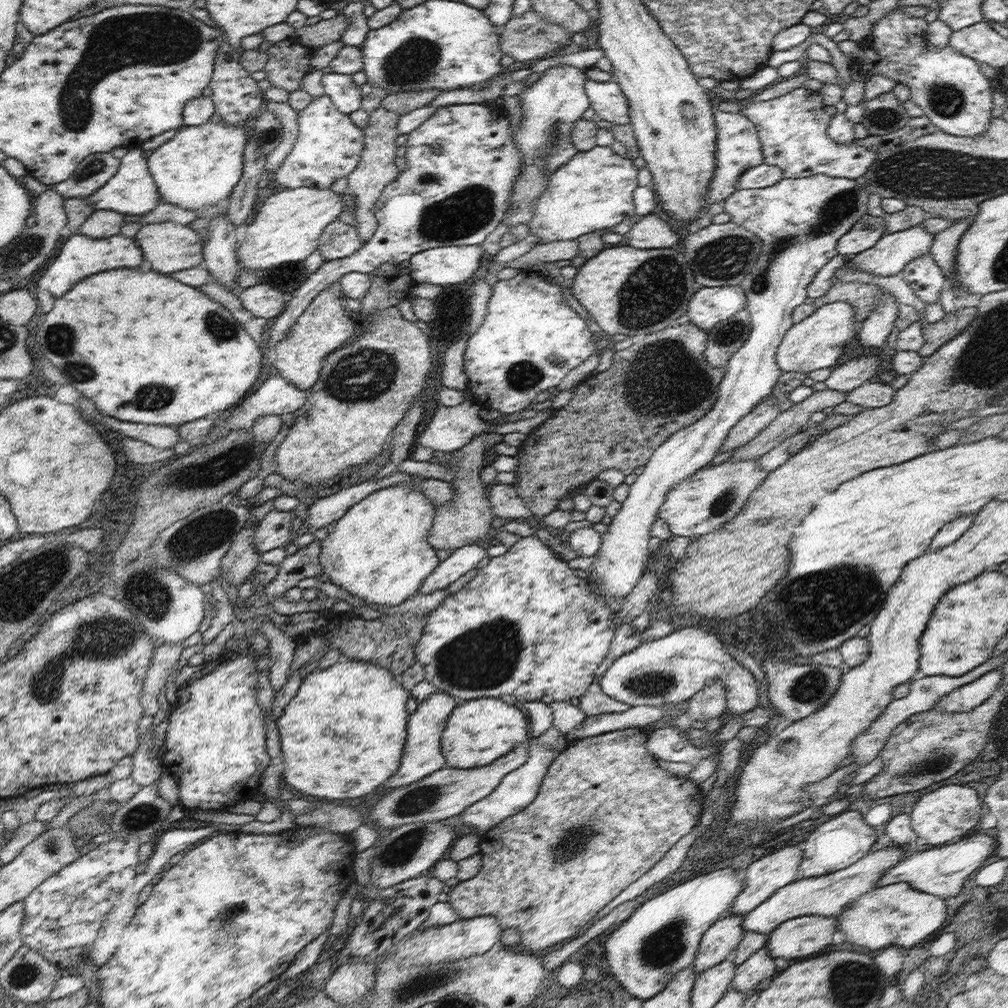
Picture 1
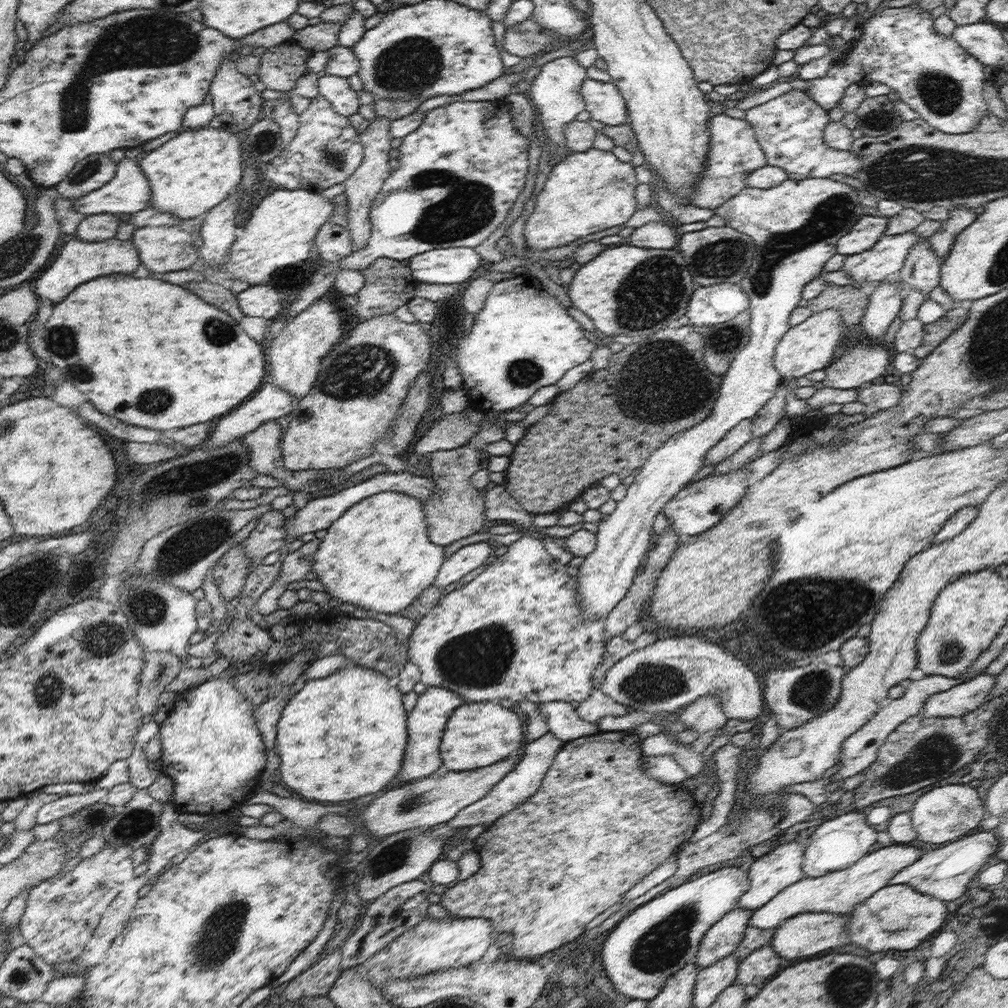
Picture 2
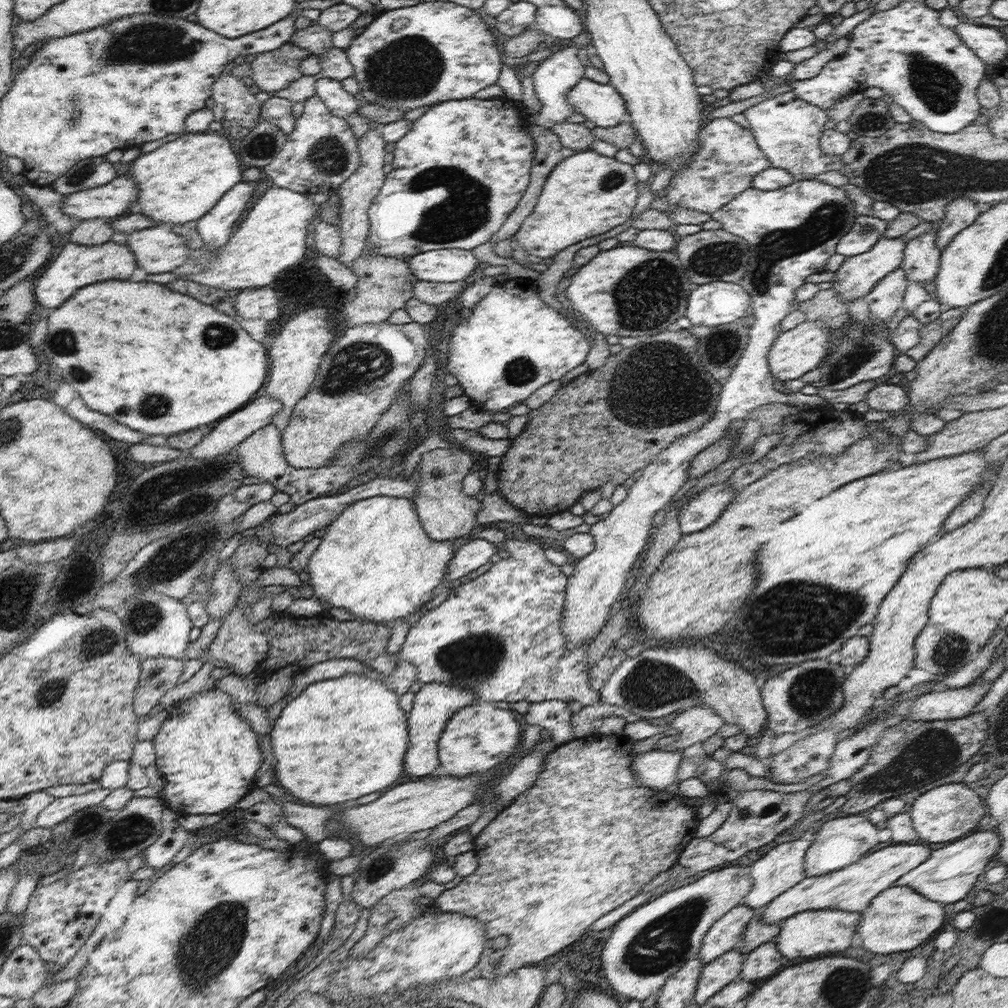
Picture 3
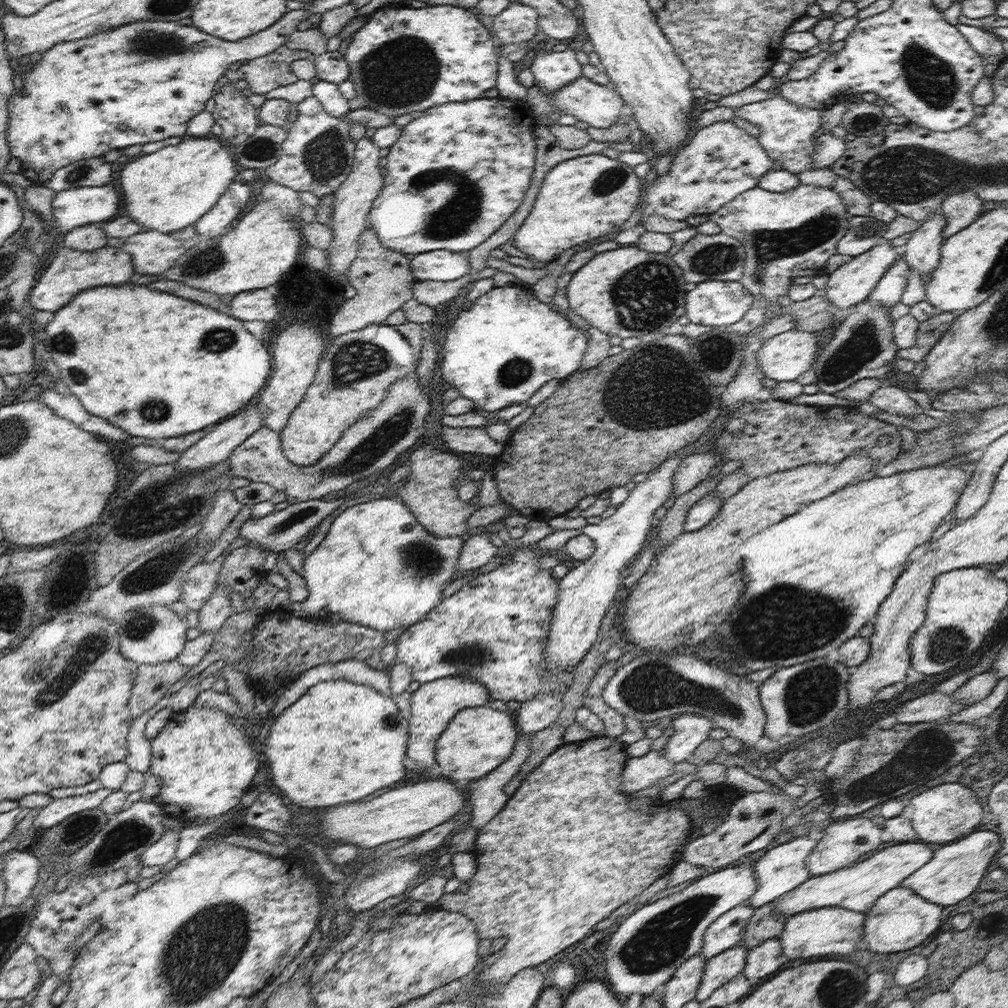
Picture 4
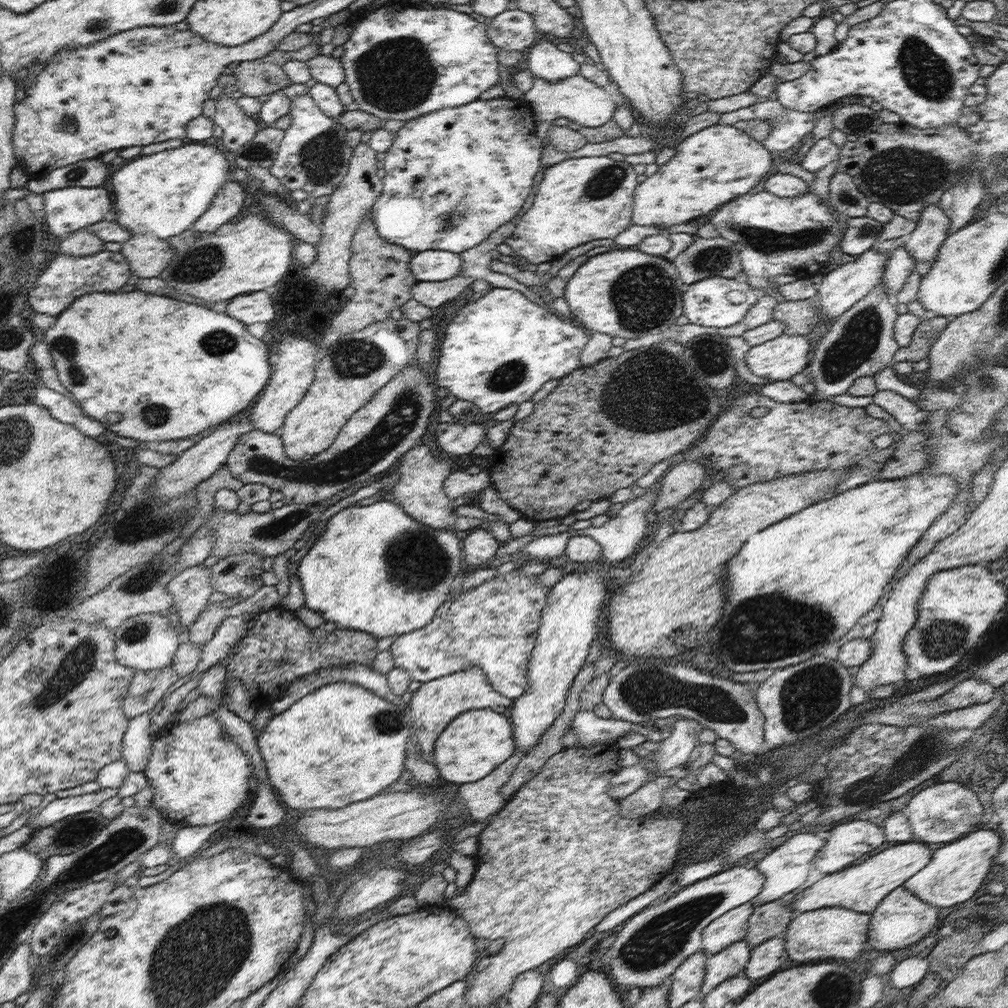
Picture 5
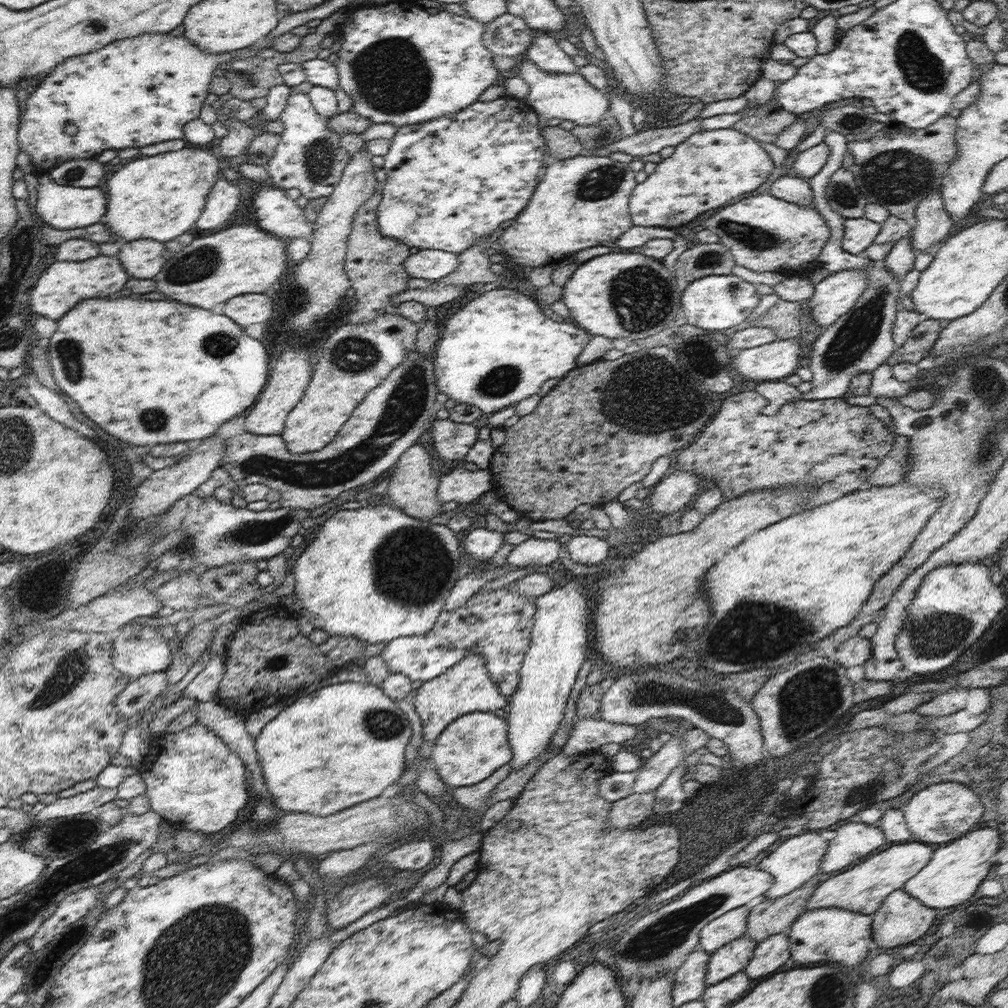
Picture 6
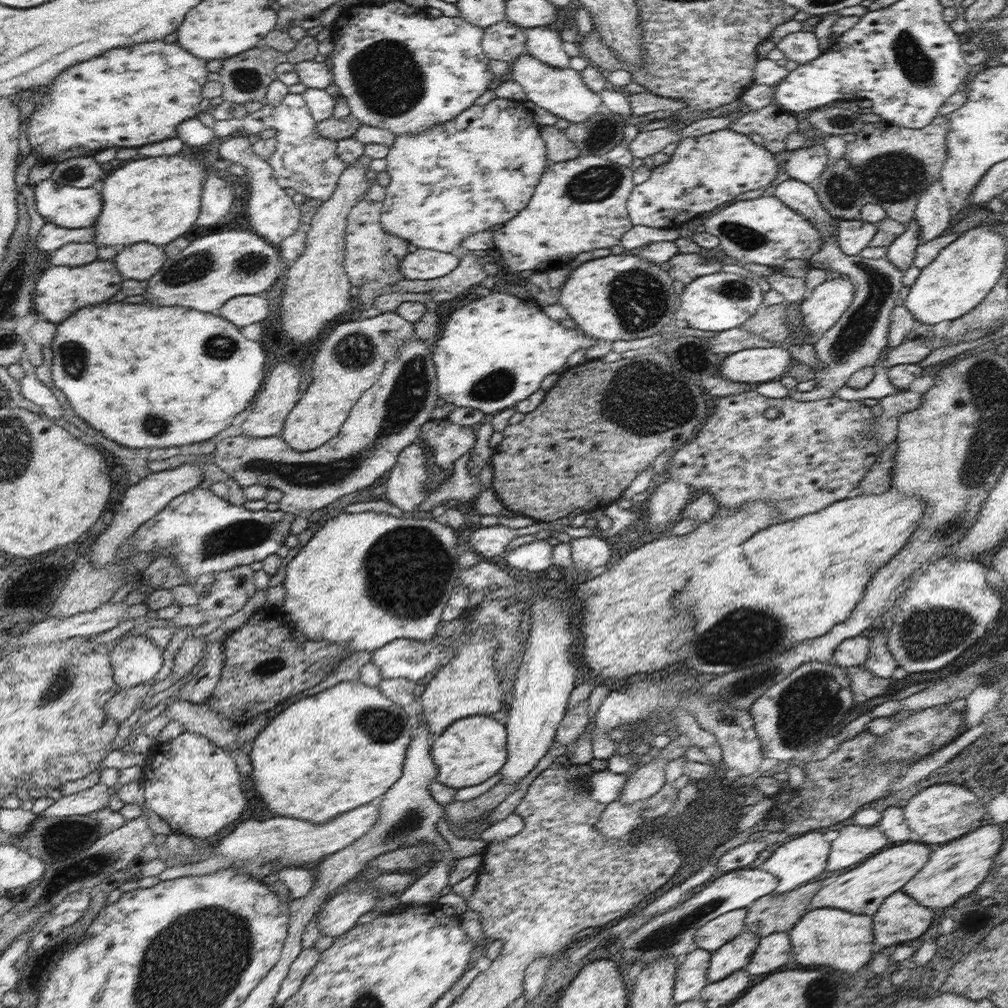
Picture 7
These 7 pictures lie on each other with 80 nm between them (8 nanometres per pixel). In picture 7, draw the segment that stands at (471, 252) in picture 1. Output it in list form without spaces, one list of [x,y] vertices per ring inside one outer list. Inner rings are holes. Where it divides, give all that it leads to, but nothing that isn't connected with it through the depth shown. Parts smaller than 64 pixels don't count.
[[[414,248],[400,261],[402,274],[408,280],[437,279],[451,273],[459,259],[451,253]]]

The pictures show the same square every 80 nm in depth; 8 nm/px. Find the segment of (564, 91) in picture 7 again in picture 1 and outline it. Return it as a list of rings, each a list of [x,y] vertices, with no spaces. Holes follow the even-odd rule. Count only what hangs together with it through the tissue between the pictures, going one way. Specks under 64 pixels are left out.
[[[587,78],[585,93],[588,95],[590,107],[594,109],[596,119],[608,120],[613,125],[629,123],[628,99],[616,81],[596,82]]]

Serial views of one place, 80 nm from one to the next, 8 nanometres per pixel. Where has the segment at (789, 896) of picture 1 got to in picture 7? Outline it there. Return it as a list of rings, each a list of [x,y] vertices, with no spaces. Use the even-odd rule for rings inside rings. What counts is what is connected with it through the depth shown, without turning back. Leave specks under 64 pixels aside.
[[[914,842],[888,848],[876,856],[868,858],[858,868],[838,875],[838,880],[832,880],[830,884],[823,886],[822,890],[813,896],[814,900],[808,906],[808,910],[830,906],[830,908],[840,908],[840,910],[848,910],[848,912],[874,916],[878,912],[878,908],[882,906],[882,902],[890,894],[894,894],[898,888],[902,888],[928,862],[929,854],[928,846],[914,844]]]

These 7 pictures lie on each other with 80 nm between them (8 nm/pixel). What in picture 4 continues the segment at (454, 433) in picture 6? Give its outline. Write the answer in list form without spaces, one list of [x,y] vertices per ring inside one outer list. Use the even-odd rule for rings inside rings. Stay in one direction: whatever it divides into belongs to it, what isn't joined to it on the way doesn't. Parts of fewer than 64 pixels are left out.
[[[442,427],[443,440],[448,450],[456,453],[477,452],[497,457],[505,447],[503,440],[494,440],[485,427]]]

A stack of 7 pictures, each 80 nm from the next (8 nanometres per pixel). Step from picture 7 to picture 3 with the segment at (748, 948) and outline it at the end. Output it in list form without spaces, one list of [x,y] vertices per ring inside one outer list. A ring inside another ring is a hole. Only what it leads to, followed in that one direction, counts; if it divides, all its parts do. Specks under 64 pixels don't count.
[[[737,947],[718,956],[716,960],[704,964],[693,1002],[702,1006],[727,984],[737,980],[744,961],[745,955]]]

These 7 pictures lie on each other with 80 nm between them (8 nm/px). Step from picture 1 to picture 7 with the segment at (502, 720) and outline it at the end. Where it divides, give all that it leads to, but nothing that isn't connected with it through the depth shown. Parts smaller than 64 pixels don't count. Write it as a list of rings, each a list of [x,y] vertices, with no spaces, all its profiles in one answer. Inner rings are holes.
[[[475,714],[450,724],[441,735],[431,741],[431,754],[438,768],[437,780],[451,789],[476,786],[492,778],[507,759],[507,730],[490,715]]]

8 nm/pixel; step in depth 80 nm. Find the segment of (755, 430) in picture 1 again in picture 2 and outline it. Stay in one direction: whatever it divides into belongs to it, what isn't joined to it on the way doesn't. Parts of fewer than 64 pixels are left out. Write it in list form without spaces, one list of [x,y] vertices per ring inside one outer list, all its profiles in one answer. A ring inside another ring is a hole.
[[[753,418],[744,419],[731,428],[726,436],[706,453],[703,466],[718,464],[722,460],[726,460],[737,450],[740,450],[744,444],[750,442],[753,431],[752,420]]]

